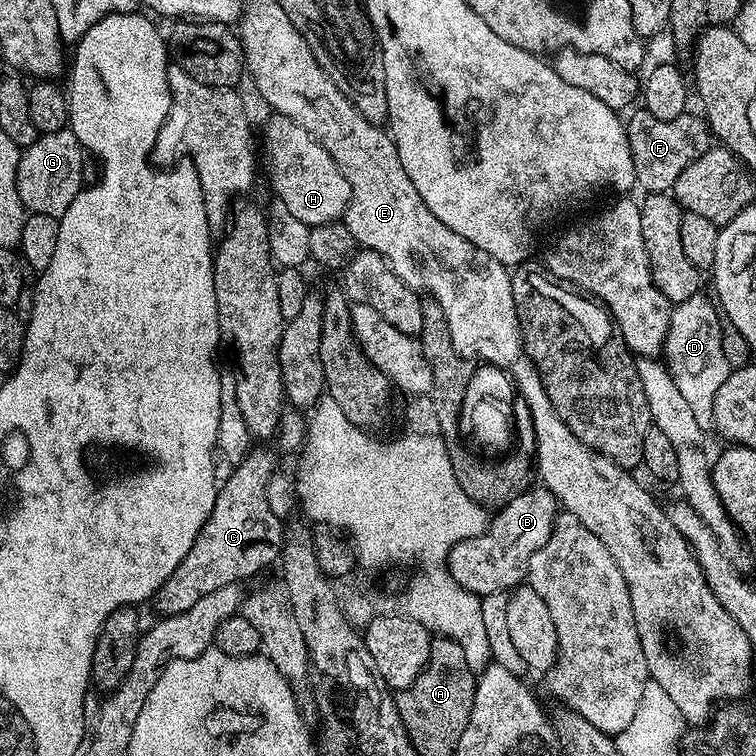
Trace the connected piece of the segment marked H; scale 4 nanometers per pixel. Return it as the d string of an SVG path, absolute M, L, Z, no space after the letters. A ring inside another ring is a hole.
M279 114L269 117L268 125L264 128L262 164L268 167L268 180L276 190L275 199L281 200L294 218L310 226L337 223L352 197L352 187L344 172L301 124Z

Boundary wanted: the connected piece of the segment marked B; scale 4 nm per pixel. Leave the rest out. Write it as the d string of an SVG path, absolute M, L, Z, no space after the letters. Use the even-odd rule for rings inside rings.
M531 486L525 489L489 519L484 535L460 540L452 547L447 560L449 574L458 586L479 598L492 596L495 592L511 592L525 583L530 558L546 546L546 538L550 538L557 515L558 505L549 488Z

